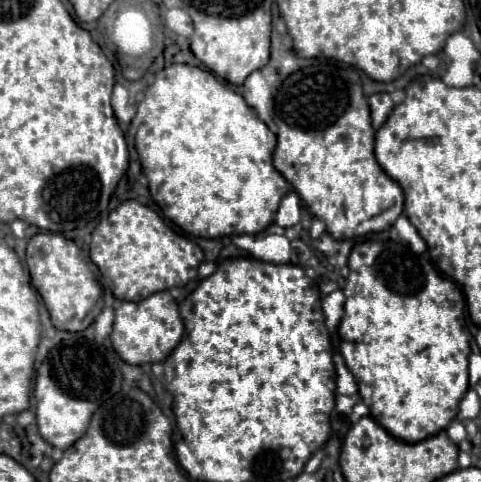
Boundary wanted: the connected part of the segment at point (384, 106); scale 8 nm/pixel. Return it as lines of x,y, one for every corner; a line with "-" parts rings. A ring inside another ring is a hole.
386,92
370,96
368,102
370,102
370,112
372,112
372,126
374,126
374,130
378,130
386,122
390,110
394,108
394,102
392,102
390,94
386,94

